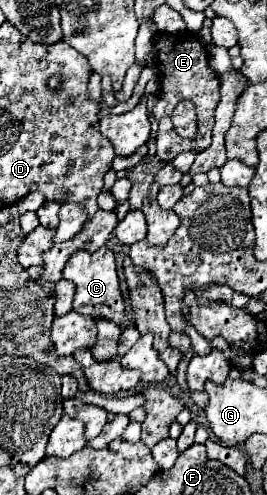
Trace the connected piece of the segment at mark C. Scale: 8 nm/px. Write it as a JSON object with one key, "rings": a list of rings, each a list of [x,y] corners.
{"rings":[[[102,246],[92,254],[86,250],[78,250],[66,262],[62,276],[76,284],[76,294],[74,294],[74,310],[76,312],[88,314],[92,318],[106,318],[116,324],[124,322],[124,300],[122,300],[122,292],[120,292],[120,284],[118,284],[114,254],[108,246]]]}

